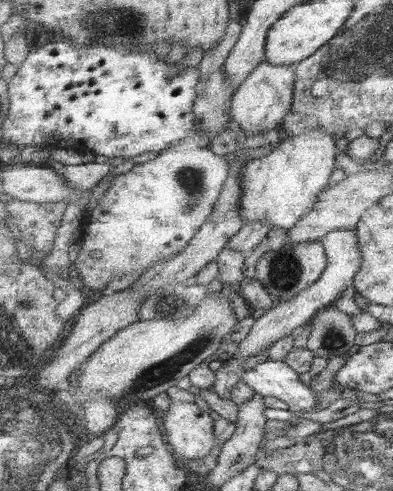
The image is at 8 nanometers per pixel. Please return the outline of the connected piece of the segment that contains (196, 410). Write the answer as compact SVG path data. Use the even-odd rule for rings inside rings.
M176 400L171 403L166 413L159 412L159 414L162 417L162 425L168 443L172 445L174 453L181 459L192 459L192 461L204 459L216 447L216 438L214 438L215 420L212 419L210 411L208 413L202 411L194 402Z

